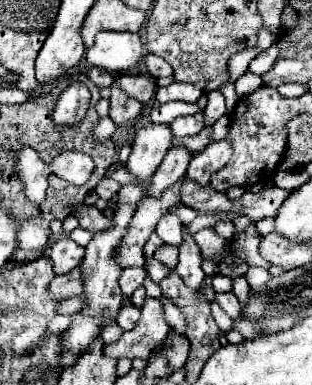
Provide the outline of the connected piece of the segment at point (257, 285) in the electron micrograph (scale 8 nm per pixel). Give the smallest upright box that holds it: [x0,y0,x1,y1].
[245,266,271,294]

